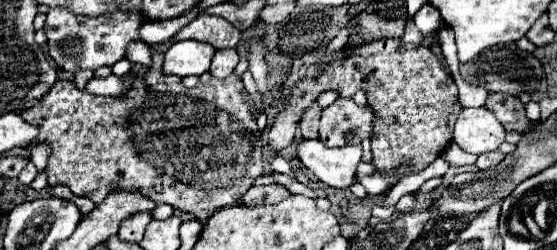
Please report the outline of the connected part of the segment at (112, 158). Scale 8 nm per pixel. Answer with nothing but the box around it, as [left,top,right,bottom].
[21,52,263,222]

